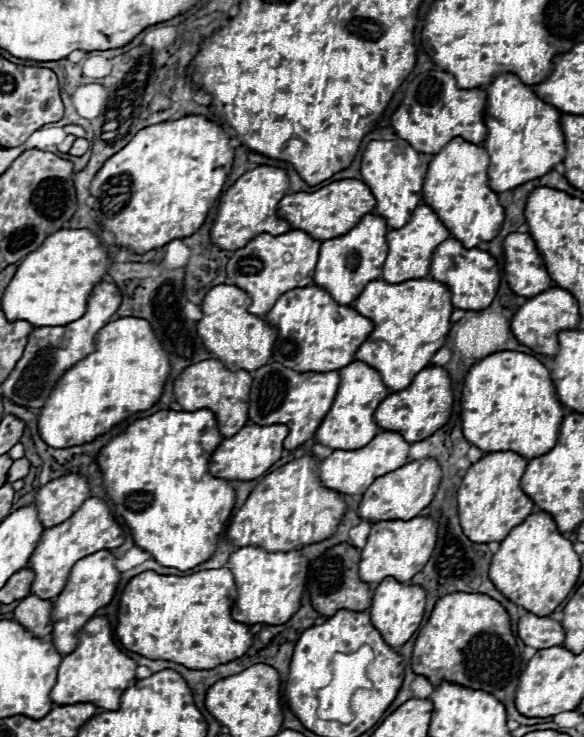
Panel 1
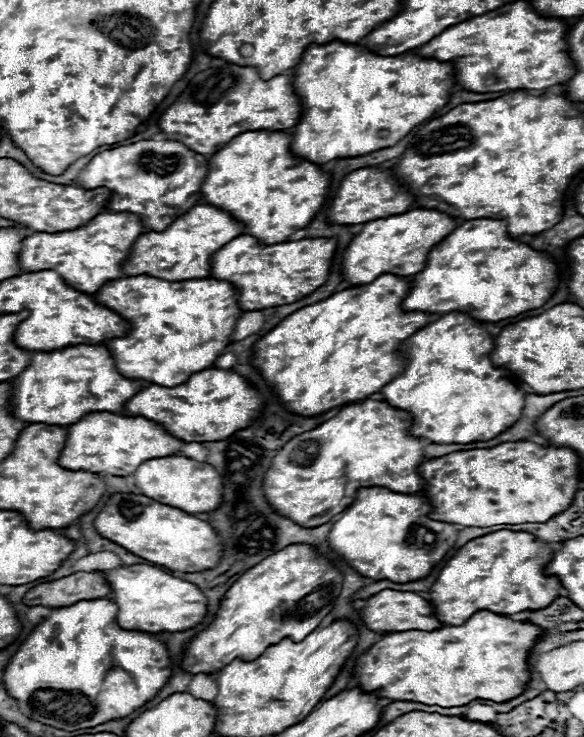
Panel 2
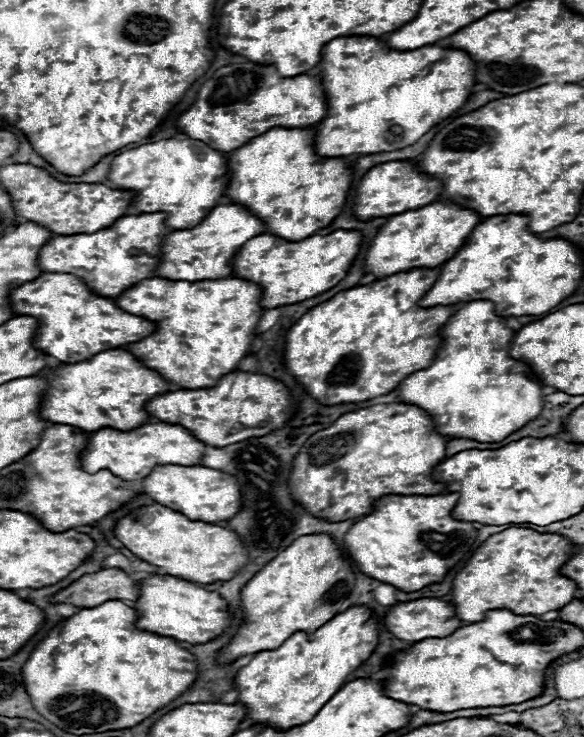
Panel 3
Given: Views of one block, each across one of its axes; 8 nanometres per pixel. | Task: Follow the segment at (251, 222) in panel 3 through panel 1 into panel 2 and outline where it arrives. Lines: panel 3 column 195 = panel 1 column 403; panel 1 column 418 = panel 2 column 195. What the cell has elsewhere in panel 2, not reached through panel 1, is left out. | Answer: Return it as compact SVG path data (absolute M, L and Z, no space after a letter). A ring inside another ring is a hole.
M194 206L182 218L176 218L162 232L144 232L134 242L128 260L122 264L126 276L148 274L154 278L162 278L168 282L176 280L194 280L210 276L210 256L230 242L236 236L244 234L244 226L230 218L230 214L222 214L222 210L214 210L214 206Z

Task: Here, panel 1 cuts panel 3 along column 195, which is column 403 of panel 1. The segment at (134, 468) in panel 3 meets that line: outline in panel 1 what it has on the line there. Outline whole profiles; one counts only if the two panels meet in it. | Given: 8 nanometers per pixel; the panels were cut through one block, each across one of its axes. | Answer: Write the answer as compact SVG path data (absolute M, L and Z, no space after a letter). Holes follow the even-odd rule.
M380 432L374 436L370 444L358 450L334 450L328 458L320 464L320 480L326 488L342 492L342 494L364 494L368 486L380 478L380 474L388 474L388 470L398 470L408 462L410 442L406 442L398 432Z

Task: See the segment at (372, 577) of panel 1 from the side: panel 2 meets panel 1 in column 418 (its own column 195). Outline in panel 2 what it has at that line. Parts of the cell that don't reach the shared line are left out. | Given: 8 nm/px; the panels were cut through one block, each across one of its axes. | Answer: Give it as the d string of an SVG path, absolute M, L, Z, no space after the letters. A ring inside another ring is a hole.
M110 494L94 518L94 528L102 538L108 538L128 552L174 572L200 572L216 566L220 560L222 542L204 520L142 494Z

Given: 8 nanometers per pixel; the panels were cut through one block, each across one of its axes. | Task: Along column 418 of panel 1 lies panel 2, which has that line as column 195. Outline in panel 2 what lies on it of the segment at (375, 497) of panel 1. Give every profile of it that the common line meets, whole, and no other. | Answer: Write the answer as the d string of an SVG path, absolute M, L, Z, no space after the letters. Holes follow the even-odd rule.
M180 454L152 458L152 460L142 462L136 470L134 480L144 496L148 496L160 504L180 508L188 514L210 512L210 510L218 508L218 504L222 500L222 478L218 476L218 472L210 464L196 462L196 460L180 456Z

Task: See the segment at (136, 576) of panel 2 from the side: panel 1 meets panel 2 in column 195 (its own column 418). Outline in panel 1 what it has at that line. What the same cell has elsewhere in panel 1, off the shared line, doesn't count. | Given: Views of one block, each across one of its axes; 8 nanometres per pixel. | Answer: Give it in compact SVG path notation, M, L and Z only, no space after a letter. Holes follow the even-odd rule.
M392 576L384 578L378 584L378 588L374 590L374 602L368 608L374 628L382 634L386 644L390 644L394 648L408 642L412 638L412 634L420 628L420 622L424 618L424 610L426 610L426 592L424 592L424 588L422 586L406 586L398 580L394 580Z

